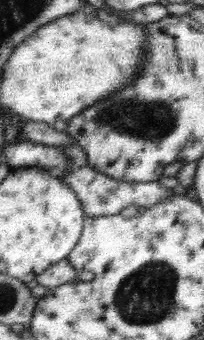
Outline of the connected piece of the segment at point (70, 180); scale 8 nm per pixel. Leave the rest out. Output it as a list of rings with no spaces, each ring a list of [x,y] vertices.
[[[86,164],[80,168],[73,168],[70,172],[60,175],[82,203],[82,210],[88,217],[110,216],[120,213],[128,206],[137,206],[139,210],[156,206],[164,200],[170,200],[174,196],[171,188],[164,187],[158,181],[132,182],[116,180],[111,176],[92,168]]]

